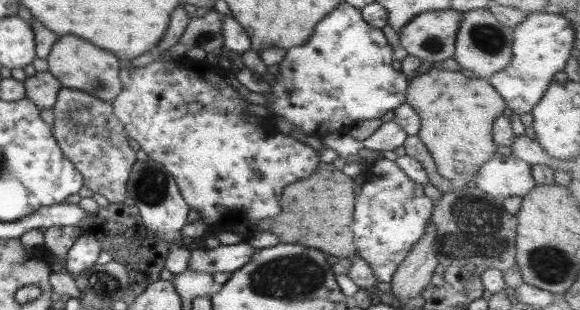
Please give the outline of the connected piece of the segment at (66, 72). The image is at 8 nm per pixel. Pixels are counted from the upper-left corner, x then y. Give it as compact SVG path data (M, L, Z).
M65 35L59 37L46 57L48 73L61 84L62 88L73 89L97 97L99 100L111 102L120 93L119 60L111 53L81 41L77 37Z

